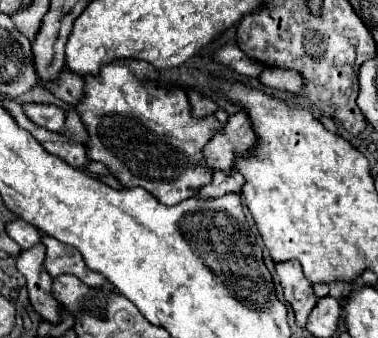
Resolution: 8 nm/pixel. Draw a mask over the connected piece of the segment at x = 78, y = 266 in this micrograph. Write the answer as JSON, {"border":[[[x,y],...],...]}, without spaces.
{"border":[[[44,236],[44,240],[46,240],[44,268],[46,268],[46,272],[50,272],[50,276],[58,278],[64,272],[74,274],[74,276],[80,276],[80,280],[88,286],[102,286],[106,282],[106,278],[102,274],[88,270],[82,254],[76,248],[62,244],[60,240],[50,238],[50,236]]]}

